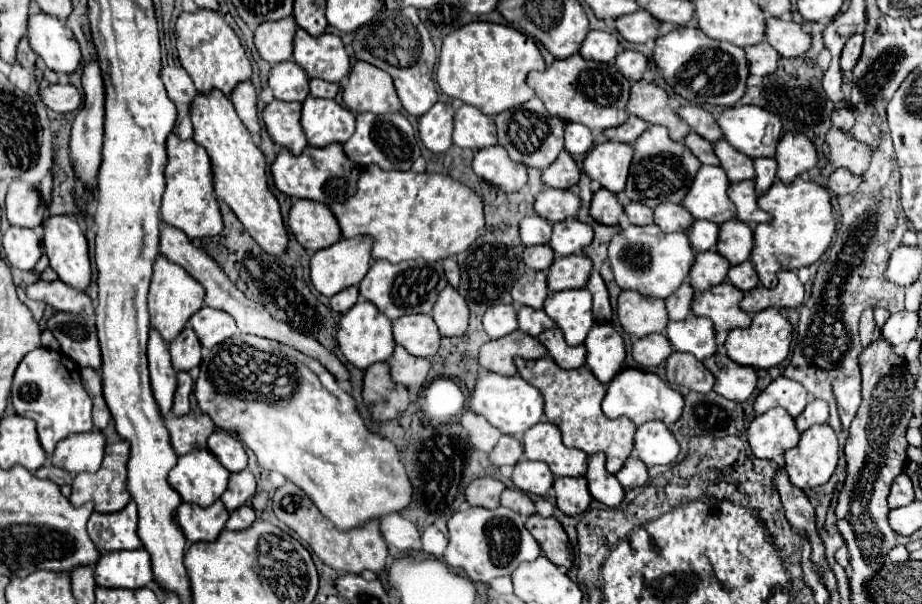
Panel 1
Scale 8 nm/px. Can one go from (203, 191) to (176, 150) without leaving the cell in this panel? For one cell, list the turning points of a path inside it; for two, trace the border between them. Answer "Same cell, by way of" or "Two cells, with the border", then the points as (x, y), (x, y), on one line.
Same cell, by way of (193, 185), (184, 162)

